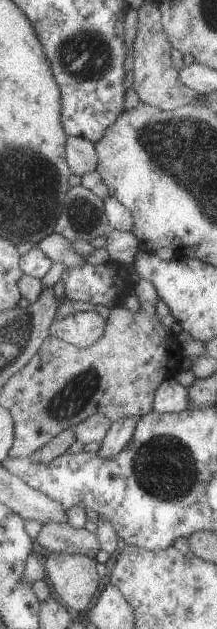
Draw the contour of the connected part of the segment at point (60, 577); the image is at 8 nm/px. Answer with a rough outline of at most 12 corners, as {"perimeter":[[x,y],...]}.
{"perimeter":[[49,553],[46,576],[73,612],[100,589],[98,561]]}

